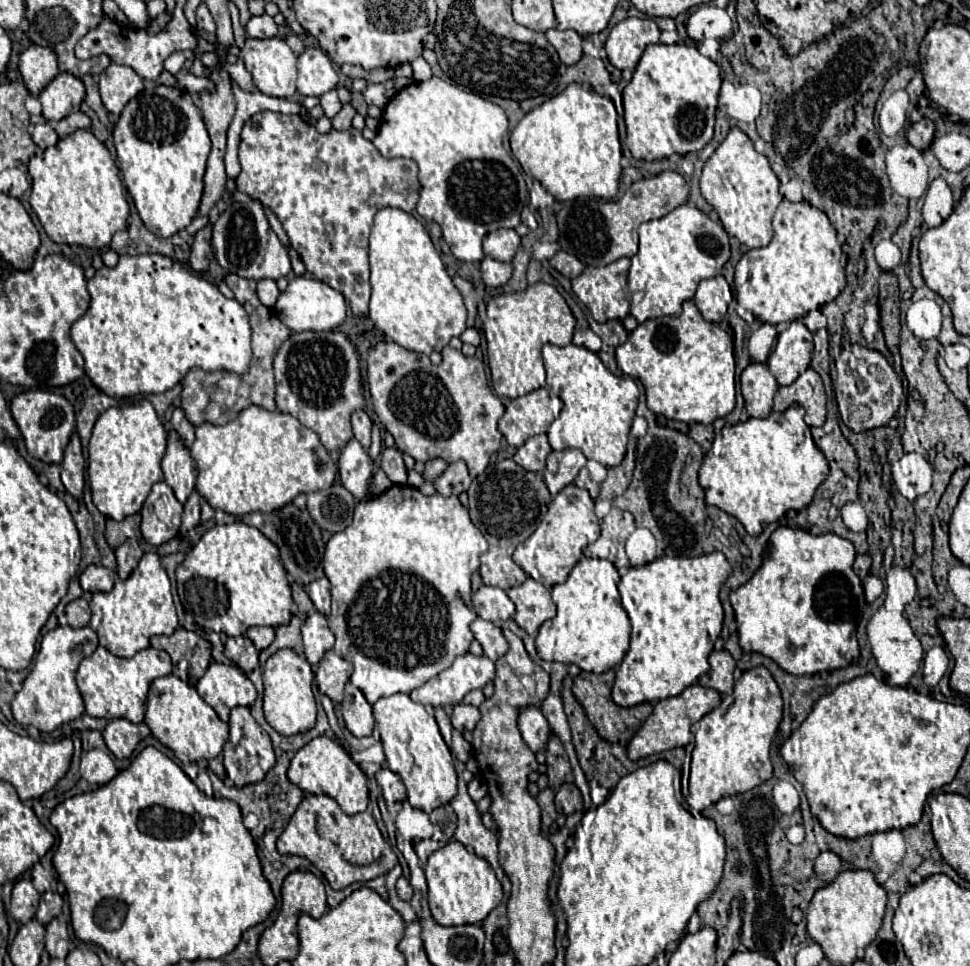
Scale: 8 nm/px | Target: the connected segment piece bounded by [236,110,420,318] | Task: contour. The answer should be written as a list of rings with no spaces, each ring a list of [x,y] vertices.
[[[264,110],[264,112],[258,112],[254,114],[250,120],[244,122],[244,128],[242,128],[242,134],[240,134],[240,146],[238,146],[238,158],[240,158],[240,174],[236,178],[236,190],[238,192],[244,192],[248,196],[252,196],[254,200],[262,202],[264,206],[268,206],[280,220],[284,232],[288,234],[288,240],[292,244],[292,248],[300,254],[304,266],[306,266],[306,272],[310,272],[314,278],[318,278],[320,282],[326,282],[328,286],[332,286],[334,290],[342,292],[344,298],[348,300],[350,304],[350,310],[354,316],[368,316],[368,302],[370,302],[370,264],[368,264],[368,234],[370,234],[370,226],[372,226],[372,218],[374,214],[380,210],[380,208],[386,208],[386,206],[392,206],[392,208],[400,208],[404,212],[412,212],[416,208],[416,202],[418,202],[418,192],[420,192],[420,184],[418,184],[418,168],[412,160],[408,158],[384,158],[370,140],[366,140],[362,136],[360,130],[356,128],[348,128],[348,130],[336,130],[332,128],[328,134],[320,134],[316,132],[314,126],[310,126],[302,116],[298,114],[280,114],[280,112],[270,112],[270,110]]]

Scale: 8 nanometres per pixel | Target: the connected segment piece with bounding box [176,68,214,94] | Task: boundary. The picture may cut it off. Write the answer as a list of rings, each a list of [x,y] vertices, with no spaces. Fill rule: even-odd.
[[[182,68],[178,74],[176,74],[176,82],[182,90],[186,90],[188,94],[198,94],[200,90],[212,90],[212,82],[206,80],[206,78],[196,78],[194,74],[190,74],[186,68]]]

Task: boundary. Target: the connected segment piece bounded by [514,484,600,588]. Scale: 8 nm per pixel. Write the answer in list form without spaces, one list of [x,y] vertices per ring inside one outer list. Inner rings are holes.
[[[568,484],[550,502],[546,516],[534,530],[534,534],[516,548],[514,562],[528,574],[528,577],[552,588],[566,580],[574,564],[580,560],[582,550],[598,536],[600,536],[600,522],[594,514],[594,500],[590,498],[588,490]]]

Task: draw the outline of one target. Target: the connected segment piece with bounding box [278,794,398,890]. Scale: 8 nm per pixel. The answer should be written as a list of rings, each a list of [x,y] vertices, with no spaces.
[[[310,794],[302,800],[286,830],[278,838],[278,852],[308,858],[324,874],[334,890],[342,890],[354,882],[368,882],[376,876],[388,874],[398,864],[392,846],[382,838],[372,814],[360,812],[346,816],[338,802],[326,794]]]

